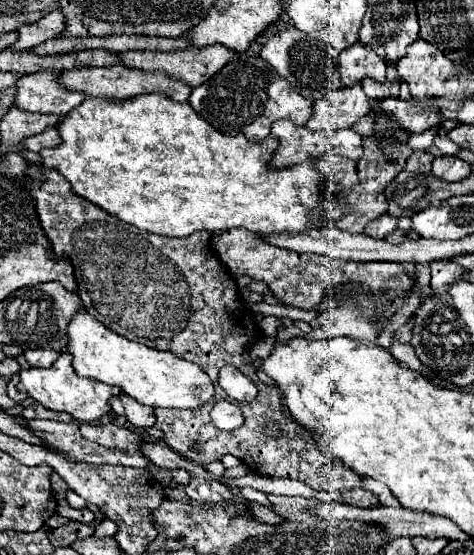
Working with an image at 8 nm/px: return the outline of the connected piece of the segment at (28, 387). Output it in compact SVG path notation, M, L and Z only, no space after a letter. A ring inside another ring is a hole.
M61 353L59 359L49 369L35 369L35 367L25 369L25 371L21 371L19 377L21 377L19 391L27 393L39 405L43 405L43 407L47 407L51 411L65 411L65 413L73 415L81 423L97 421L103 415L107 415L111 411L109 397L121 393L121 389L117 389L113 385L105 385L105 383L93 381L93 379L81 379L79 375L75 375L71 359L65 353Z

